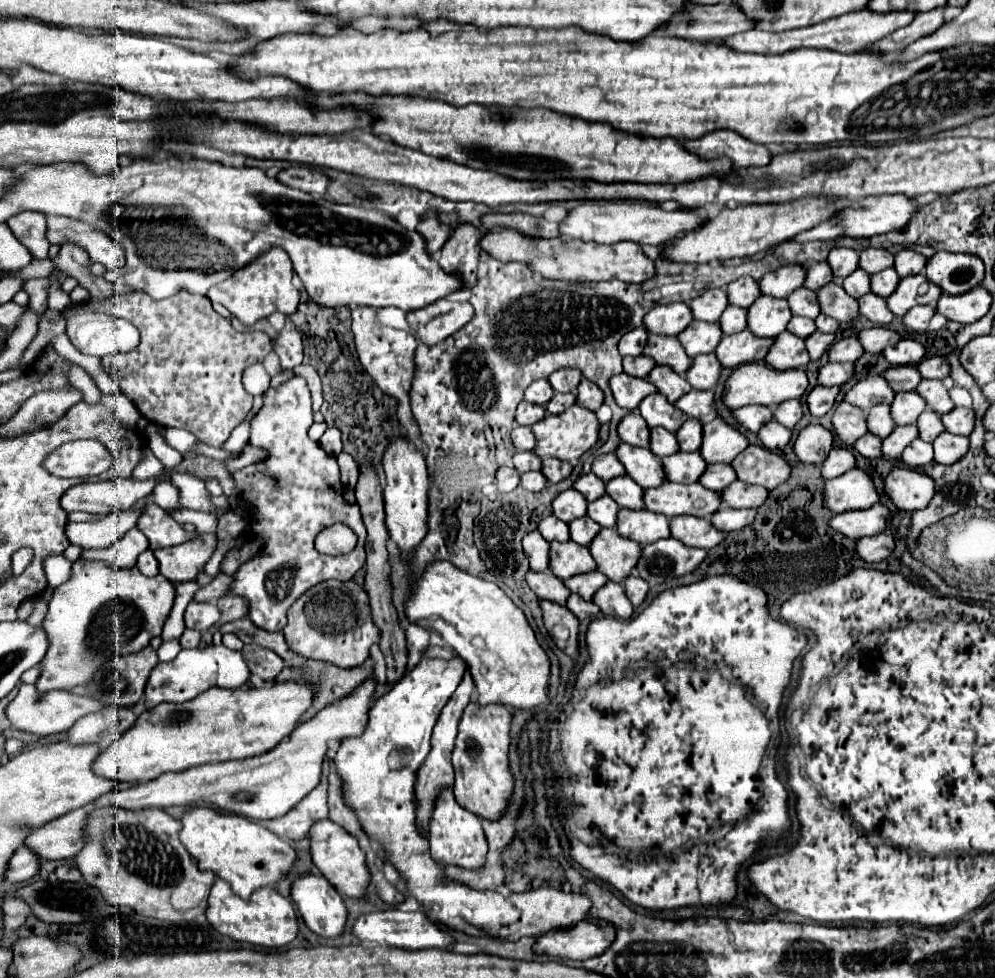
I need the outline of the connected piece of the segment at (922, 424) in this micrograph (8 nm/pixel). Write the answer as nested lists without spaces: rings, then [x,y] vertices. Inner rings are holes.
[[[926,408],[920,418],[918,418],[918,430],[920,430],[920,438],[924,442],[932,442],[936,440],[938,434],[946,432],[946,428],[942,428],[942,416],[930,408]]]

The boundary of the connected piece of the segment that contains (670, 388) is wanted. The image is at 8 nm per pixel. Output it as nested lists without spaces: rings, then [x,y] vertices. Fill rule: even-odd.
[[[656,366],[646,380],[650,380],[658,388],[658,392],[664,394],[672,404],[692,390],[692,386],[688,384],[688,380],[684,380],[684,376],[676,374],[672,368],[666,366]]]

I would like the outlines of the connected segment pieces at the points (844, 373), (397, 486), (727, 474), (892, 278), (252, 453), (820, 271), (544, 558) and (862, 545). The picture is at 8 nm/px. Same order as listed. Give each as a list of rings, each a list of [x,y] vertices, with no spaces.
[[[828,362],[826,366],[820,368],[818,382],[822,386],[842,386],[846,384],[854,374],[854,364],[852,362]]]
[[[400,438],[388,446],[382,464],[386,474],[386,528],[390,532],[390,538],[400,548],[400,558],[404,560],[404,564],[408,564],[414,556],[414,548],[420,544],[422,536],[426,536],[426,492],[430,488],[426,460],[418,450],[410,450],[406,440]]]
[[[710,464],[700,478],[700,484],[704,484],[710,490],[722,492],[722,488],[732,484],[734,480],[736,480],[736,476],[734,476],[734,468],[730,468],[730,464]]]
[[[886,268],[872,276],[872,292],[882,298],[888,298],[896,290],[898,282],[900,282],[898,272],[894,272],[894,268]]]
[[[246,444],[242,456],[236,458],[236,460],[228,460],[226,466],[228,466],[232,472],[236,472],[238,466],[250,466],[250,464],[262,462],[262,460],[266,460],[266,458],[268,458],[268,452],[266,452],[264,448],[256,448],[256,446],[252,446],[252,444]]]
[[[816,262],[808,268],[808,276],[806,276],[806,288],[812,288],[812,290],[818,290],[822,288],[822,284],[828,284],[828,282],[838,282],[832,274],[832,268],[828,262]]]
[[[538,530],[530,532],[522,540],[522,544],[524,544],[526,558],[530,560],[530,568],[534,572],[544,572],[550,568],[550,544],[542,540],[542,534]]]
[[[882,532],[870,538],[860,538],[856,544],[856,552],[866,562],[882,562],[892,554],[894,546],[894,536],[890,532]]]

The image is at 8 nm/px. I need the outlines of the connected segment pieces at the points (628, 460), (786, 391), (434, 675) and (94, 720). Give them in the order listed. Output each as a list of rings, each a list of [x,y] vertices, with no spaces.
[[[620,444],[616,448],[616,456],[624,464],[628,476],[636,480],[644,490],[656,488],[666,482],[662,460],[658,460],[648,448],[634,448],[630,444]]]
[[[752,362],[752,364],[742,364],[738,366],[732,376],[726,380],[726,390],[724,390],[724,402],[730,408],[742,408],[748,404],[764,404],[764,406],[778,406],[788,398],[802,398],[802,394],[808,388],[808,378],[804,370],[774,370],[768,364],[762,362]]]
[[[456,654],[450,660],[424,656],[414,670],[410,682],[402,678],[390,692],[378,698],[368,712],[368,726],[356,738],[340,742],[336,768],[344,784],[346,802],[356,810],[362,828],[380,840],[386,860],[408,882],[408,896],[430,906],[438,904],[438,922],[448,924],[472,936],[498,936],[518,940],[522,936],[540,936],[556,928],[570,928],[582,922],[592,904],[584,892],[564,892],[558,888],[538,888],[504,898],[500,892],[474,892],[456,882],[436,878],[442,866],[428,854],[428,840],[416,830],[414,818],[414,780],[416,770],[430,750],[430,734],[450,696],[456,692],[468,664]]]
[[[106,706],[102,712],[94,712],[90,716],[84,716],[70,728],[66,742],[78,746],[78,744],[98,744],[108,746],[110,738],[114,738],[120,732],[126,732],[138,718],[138,710],[134,708],[122,708],[122,706]]]

